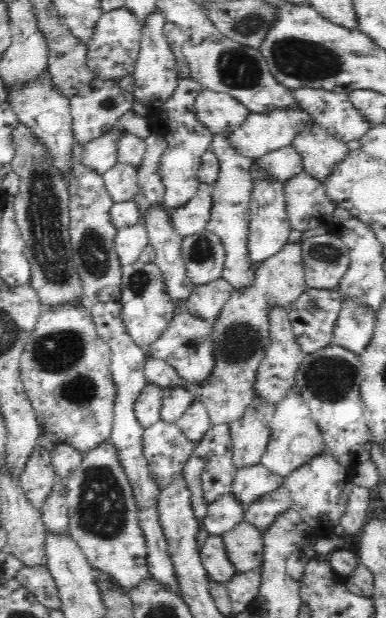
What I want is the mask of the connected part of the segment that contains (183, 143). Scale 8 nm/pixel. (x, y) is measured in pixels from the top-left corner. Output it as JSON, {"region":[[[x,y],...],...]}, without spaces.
{"region":[[[191,76],[177,77],[177,87],[172,97],[169,97],[169,100],[161,107],[163,111],[159,113],[159,121],[167,127],[165,139],[168,141],[167,149],[162,153],[159,173],[165,186],[163,204],[171,211],[183,207],[198,192],[200,186],[198,169],[202,155],[210,149],[214,135],[197,119],[197,114],[194,112],[197,97],[203,90],[201,83]]]}

